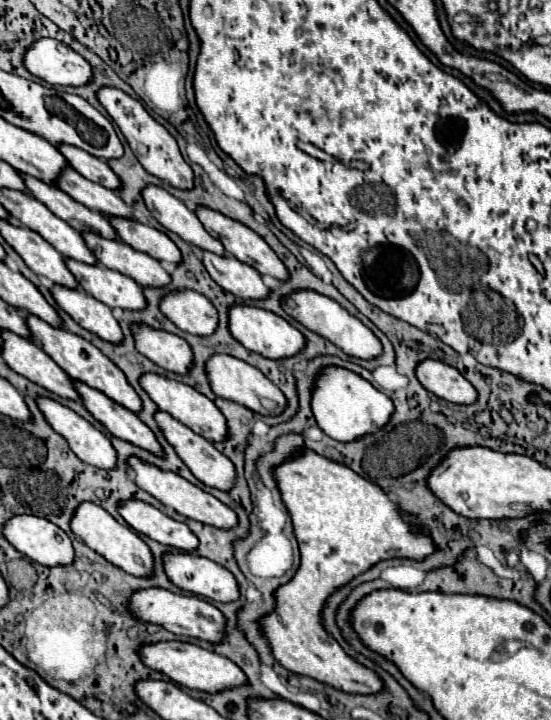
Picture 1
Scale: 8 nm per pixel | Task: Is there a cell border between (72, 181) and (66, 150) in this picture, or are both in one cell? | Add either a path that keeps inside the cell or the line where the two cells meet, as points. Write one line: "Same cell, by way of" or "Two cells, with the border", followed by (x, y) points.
Two cells, with the border (69, 165), (84, 176), (84, 178), (117, 191)

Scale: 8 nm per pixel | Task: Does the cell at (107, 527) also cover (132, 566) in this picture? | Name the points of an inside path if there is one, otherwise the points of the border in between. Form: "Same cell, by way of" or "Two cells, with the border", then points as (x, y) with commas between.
Same cell, by way of (114, 550)

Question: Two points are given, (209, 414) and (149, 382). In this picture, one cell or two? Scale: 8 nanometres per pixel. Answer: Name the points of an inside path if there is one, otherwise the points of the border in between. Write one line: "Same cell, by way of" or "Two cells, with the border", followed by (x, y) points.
Same cell, by way of (180, 397)

